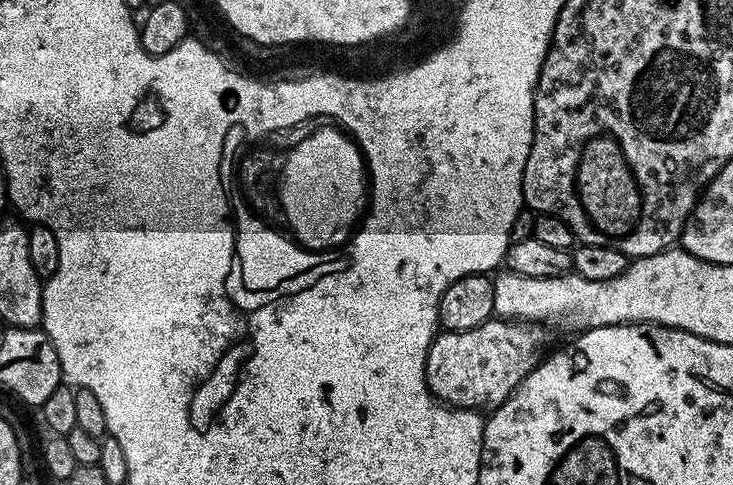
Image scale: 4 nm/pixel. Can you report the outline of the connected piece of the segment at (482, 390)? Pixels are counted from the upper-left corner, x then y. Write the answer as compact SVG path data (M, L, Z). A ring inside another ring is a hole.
M493 318L482 322L482 326L474 326L474 330L462 330L461 332L441 331L428 347L428 357L424 363L424 377L428 383L428 389L432 391L433 396L442 404L447 404L449 408L457 410L495 410L498 406L502 406L514 394L514 390L522 381L528 377L536 368L542 359L542 353L545 351L544 343L547 342L548 336L544 333L545 325L540 322L531 320L505 320L503 318Z

